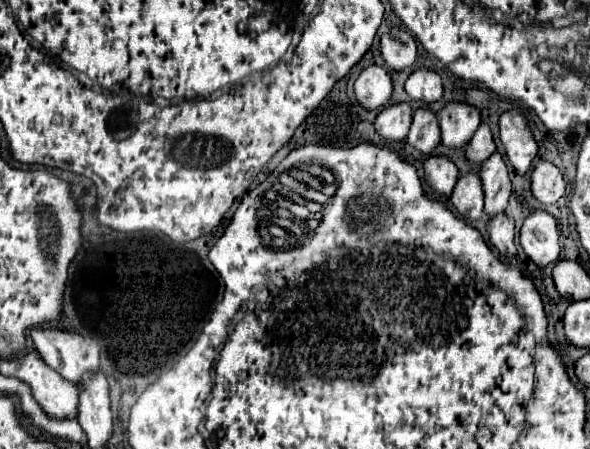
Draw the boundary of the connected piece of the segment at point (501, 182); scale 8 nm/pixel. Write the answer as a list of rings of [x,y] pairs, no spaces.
[[[496,152],[490,156],[486,164],[482,164],[482,186],[484,186],[484,214],[486,218],[494,218],[498,214],[506,214],[508,198],[510,198],[510,176],[502,156]]]

